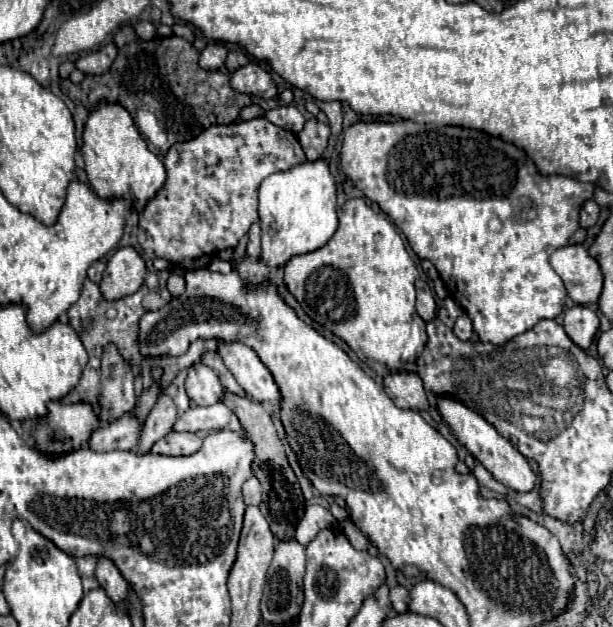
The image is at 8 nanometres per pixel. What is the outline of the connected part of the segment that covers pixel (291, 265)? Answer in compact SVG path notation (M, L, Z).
M363 198L347 200L337 214L339 228L325 246L293 256L285 264L285 284L315 322L319 314L321 326L345 340L351 350L379 376L403 370L405 362L415 361L427 342L425 322L415 312L415 280L419 276L415 262L407 254L395 224L383 212L369 206Z

